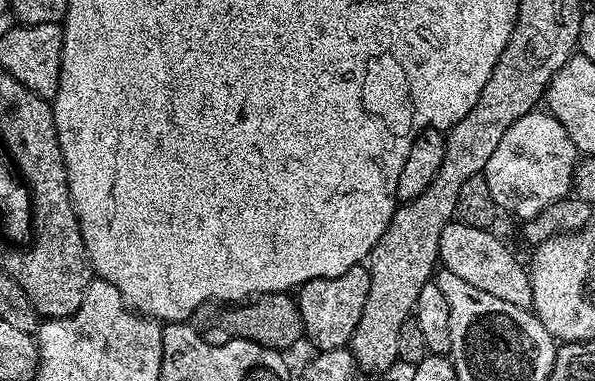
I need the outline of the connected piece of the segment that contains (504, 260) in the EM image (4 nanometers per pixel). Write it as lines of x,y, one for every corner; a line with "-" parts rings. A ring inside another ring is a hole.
453,219
441,231
439,240
439,261
442,268
453,271
457,279
465,279
465,283
473,283
480,291
489,291
489,295
497,295
497,299
505,299
505,303
513,303
522,309
531,309
531,274
517,258
511,254
511,249
499,237
494,237
491,229
469,227
465,222

